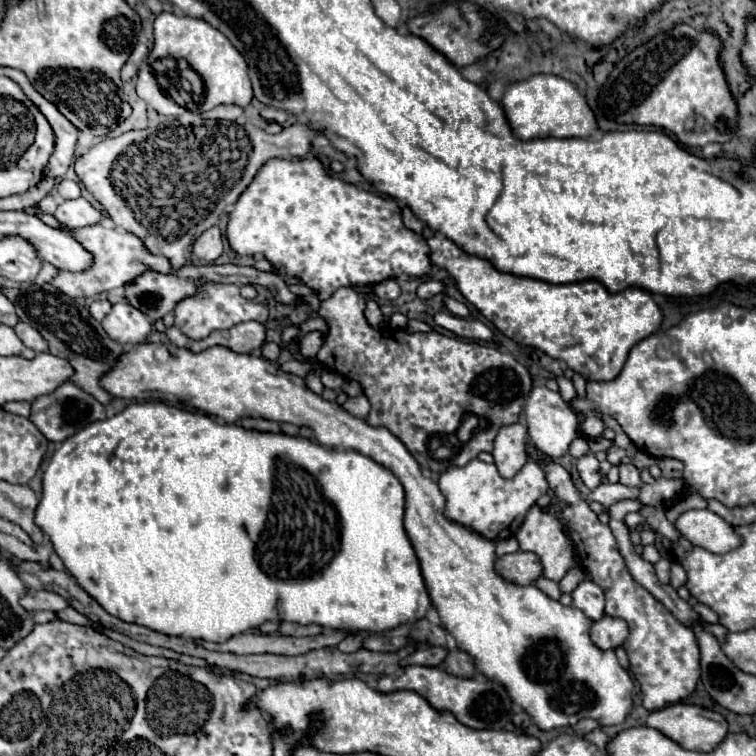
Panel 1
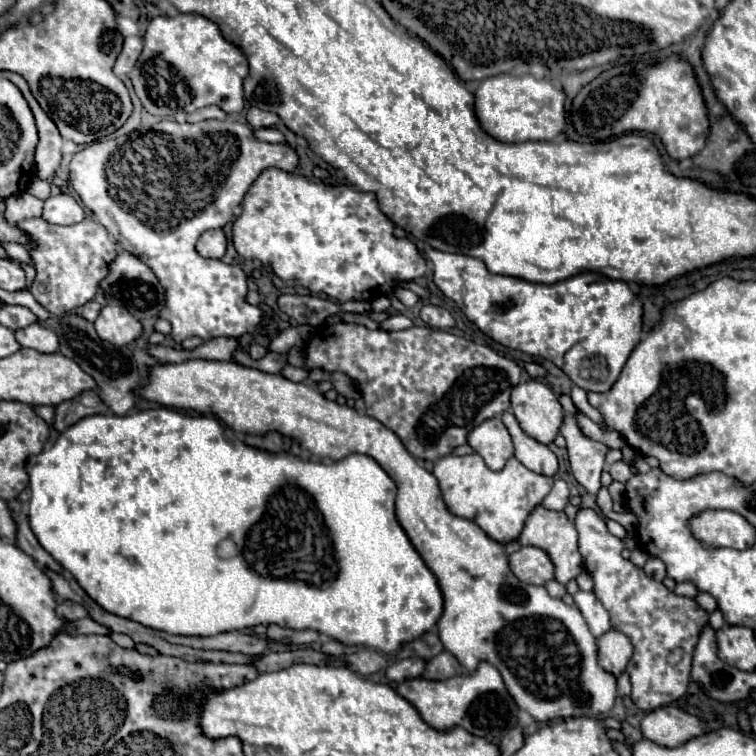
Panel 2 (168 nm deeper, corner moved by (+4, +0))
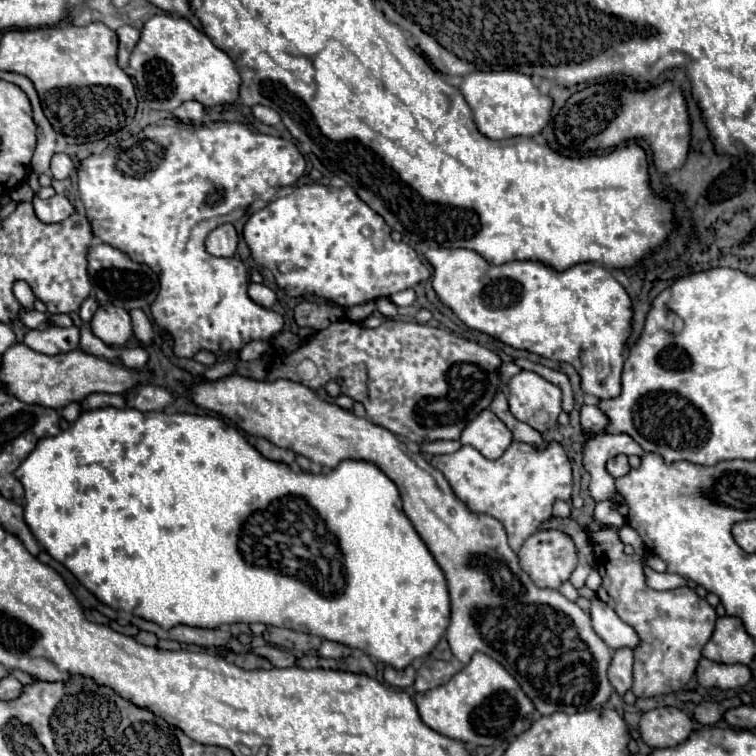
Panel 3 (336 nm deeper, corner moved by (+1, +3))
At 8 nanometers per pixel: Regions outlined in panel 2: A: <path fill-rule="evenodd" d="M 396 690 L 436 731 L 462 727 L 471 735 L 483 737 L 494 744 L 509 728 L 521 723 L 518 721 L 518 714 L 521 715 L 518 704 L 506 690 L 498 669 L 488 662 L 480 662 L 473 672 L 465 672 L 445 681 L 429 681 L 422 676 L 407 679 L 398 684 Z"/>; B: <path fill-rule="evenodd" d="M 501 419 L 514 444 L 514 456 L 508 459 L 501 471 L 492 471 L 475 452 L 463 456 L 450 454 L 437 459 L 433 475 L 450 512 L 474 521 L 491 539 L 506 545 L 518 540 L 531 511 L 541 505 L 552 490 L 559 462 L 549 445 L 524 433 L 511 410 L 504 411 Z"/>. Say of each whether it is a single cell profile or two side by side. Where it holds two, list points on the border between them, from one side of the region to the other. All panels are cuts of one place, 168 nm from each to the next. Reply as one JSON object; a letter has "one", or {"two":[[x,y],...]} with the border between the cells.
{"A":"one","B":{"two":[[513,456],[528,468],[540,474],[554,476]]}}

